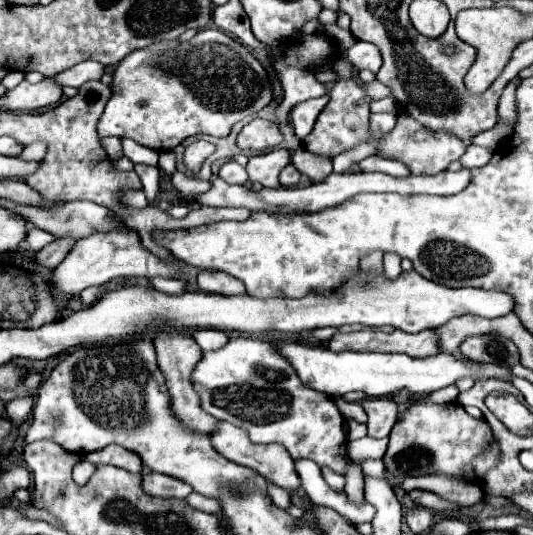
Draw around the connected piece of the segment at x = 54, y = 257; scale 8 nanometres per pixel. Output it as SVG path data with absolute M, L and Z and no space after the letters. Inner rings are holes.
M59 238L57 242L45 246L43 250L39 250L35 254L35 262L45 266L45 268L55 268L63 262L63 258L67 256L67 252L73 248L75 240L73 238Z

